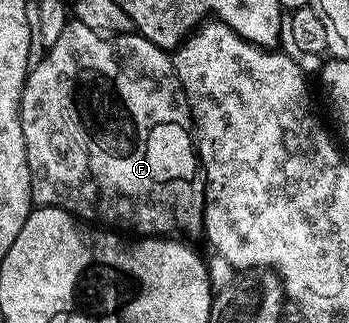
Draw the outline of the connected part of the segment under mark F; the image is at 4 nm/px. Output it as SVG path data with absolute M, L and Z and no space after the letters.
M70 21L63 28L59 40L55 40L55 44L46 49L39 66L29 71L21 93L23 144L27 148L27 164L31 168L31 196L34 207L58 206L60 210L69 211L74 218L86 224L100 224L121 232L137 230L133 232L141 236L200 235L205 225L205 179L199 169L197 147L190 122L189 105L185 93L181 91L181 81L177 79L173 59L166 51L160 50L155 44L151 44L151 40L136 32L100 34L97 30L87 28L87 24Z

